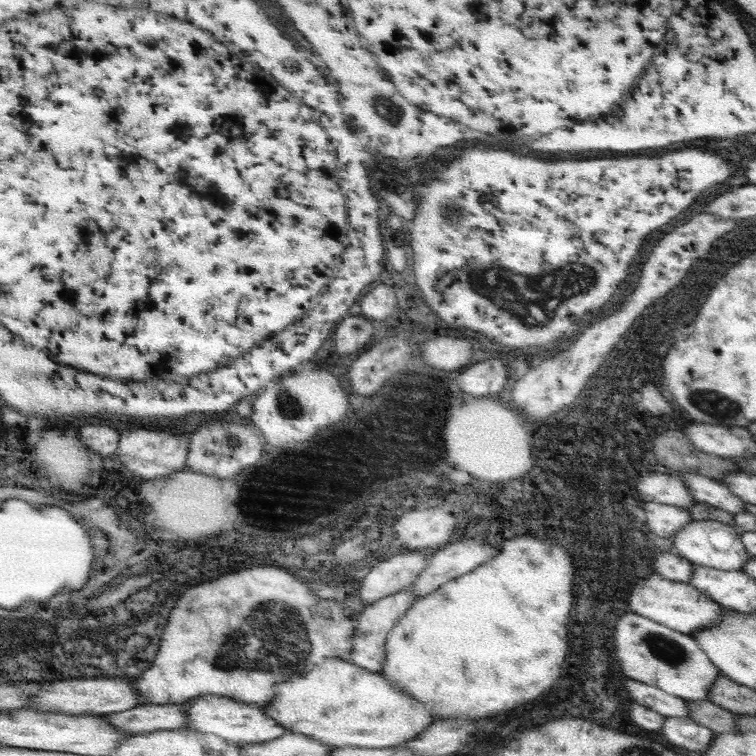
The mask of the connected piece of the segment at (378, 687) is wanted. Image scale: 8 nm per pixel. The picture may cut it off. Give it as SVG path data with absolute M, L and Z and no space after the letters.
M329 658L301 678L281 680L275 690L275 698L263 706L267 718L287 728L285 732L309 736L333 750L347 746L363 750L399 748L435 722L433 712L425 704L397 690L385 676L367 672L341 658Z

